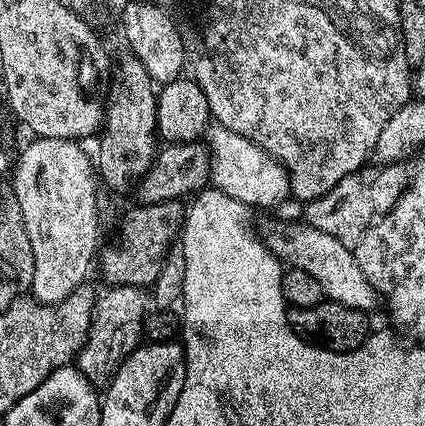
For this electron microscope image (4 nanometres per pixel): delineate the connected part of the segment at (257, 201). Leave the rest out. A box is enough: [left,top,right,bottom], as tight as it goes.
[205,125,290,208]

